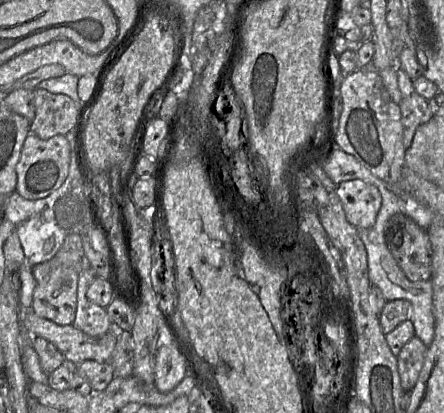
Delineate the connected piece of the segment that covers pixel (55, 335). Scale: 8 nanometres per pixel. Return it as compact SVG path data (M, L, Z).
M31 309L23 311L22 328L31 336L39 336L53 343L71 366L85 360L109 362L117 342L115 329L102 336L92 337L72 324L58 325L40 317Z

